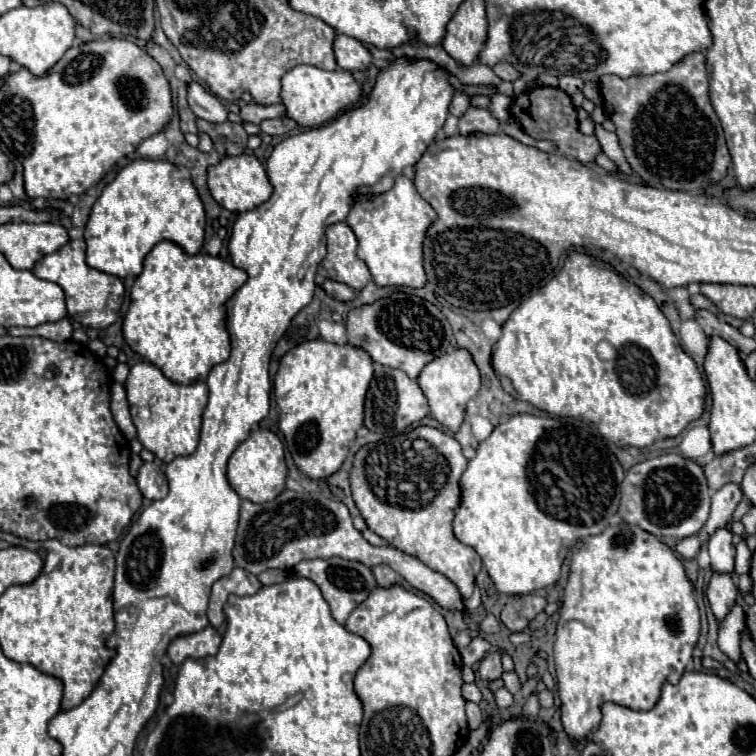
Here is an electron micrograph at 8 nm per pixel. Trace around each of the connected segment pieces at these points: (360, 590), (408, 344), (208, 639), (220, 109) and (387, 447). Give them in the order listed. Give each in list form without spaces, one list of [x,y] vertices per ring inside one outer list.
[[[340,557],[302,561],[302,563],[298,563],[298,565],[290,571],[290,575],[312,579],[312,581],[320,587],[324,599],[328,601],[328,605],[330,605],[330,609],[332,609],[334,619],[336,619],[340,625],[344,625],[346,619],[348,619],[348,615],[350,615],[364,599],[368,599],[368,595],[376,589],[376,579],[374,579],[374,575],[372,575],[372,571],[370,571],[368,567],[364,567],[364,565],[358,563],[358,561],[346,561],[346,559],[340,559]]]
[[[396,291],[374,305],[352,309],[346,329],[350,345],[366,351],[374,363],[404,371],[412,381],[432,359],[446,353],[452,337],[452,327],[438,307],[404,291]]]
[[[206,627],[198,633],[174,639],[166,655],[174,665],[182,665],[184,659],[202,659],[208,655],[216,655],[220,643],[222,643],[222,637],[218,635],[218,631],[214,627]]]
[[[200,83],[188,85],[188,105],[196,117],[208,123],[224,123],[228,119],[228,111],[220,99],[208,93]]]
[[[416,427],[402,435],[364,445],[354,455],[350,489],[370,531],[402,553],[420,559],[432,571],[448,577],[460,595],[468,599],[474,591],[474,577],[482,569],[482,559],[452,533],[454,511],[460,505],[460,477],[466,463],[454,437],[434,427]]]

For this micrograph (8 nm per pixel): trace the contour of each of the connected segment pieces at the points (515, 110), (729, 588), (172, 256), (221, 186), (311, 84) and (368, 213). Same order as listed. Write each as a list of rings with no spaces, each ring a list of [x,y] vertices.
[[[534,87],[530,89],[530,97],[518,97],[512,103],[512,115],[522,123],[524,131],[532,135],[534,139],[550,139],[558,143],[558,149],[566,155],[570,155],[576,161],[594,161],[594,157],[602,151],[598,145],[598,139],[594,135],[586,137],[578,131],[578,115],[570,101],[570,97],[562,89],[554,87]]]
[[[712,573],[710,585],[706,589],[706,597],[708,597],[708,603],[710,603],[710,609],[712,609],[714,617],[718,621],[722,621],[730,613],[730,609],[736,603],[736,597],[738,597],[732,575]]]
[[[162,241],[162,243],[158,243],[158,245],[146,255],[146,259],[144,259],[144,269],[142,269],[142,273],[136,277],[136,281],[134,281],[134,285],[132,285],[132,291],[130,291],[130,309],[128,309],[128,313],[126,313],[126,317],[124,317],[124,325],[122,325],[122,333],[124,333],[126,343],[130,345],[130,349],[132,349],[134,353],[138,353],[140,357],[148,359],[152,365],[156,365],[156,367],[158,367],[170,381],[174,381],[174,383],[190,385],[190,383],[194,383],[194,381],[206,381],[210,369],[230,357],[230,337],[228,337],[228,331],[226,331],[226,301],[246,283],[246,279],[248,279],[248,275],[246,275],[242,269],[234,267],[230,261],[224,261],[224,259],[212,257],[212,255],[202,255],[202,253],[198,253],[198,255],[188,255],[182,247],[178,247],[178,245],[172,243],[172,241]]]
[[[242,153],[236,157],[222,157],[216,165],[208,167],[208,191],[224,209],[242,213],[268,201],[272,195],[272,185],[266,177],[266,169],[262,167],[262,163],[254,155]]]
[[[298,65],[282,77],[282,103],[286,105],[286,115],[302,127],[318,127],[328,123],[360,99],[362,85],[344,69],[324,71],[314,65]]]
[[[400,175],[396,185],[382,195],[372,199],[360,197],[358,205],[348,215],[348,225],[358,239],[358,257],[366,263],[374,283],[378,287],[412,287],[420,289],[426,285],[422,243],[426,229],[436,221],[436,211],[420,197],[414,183]]]

